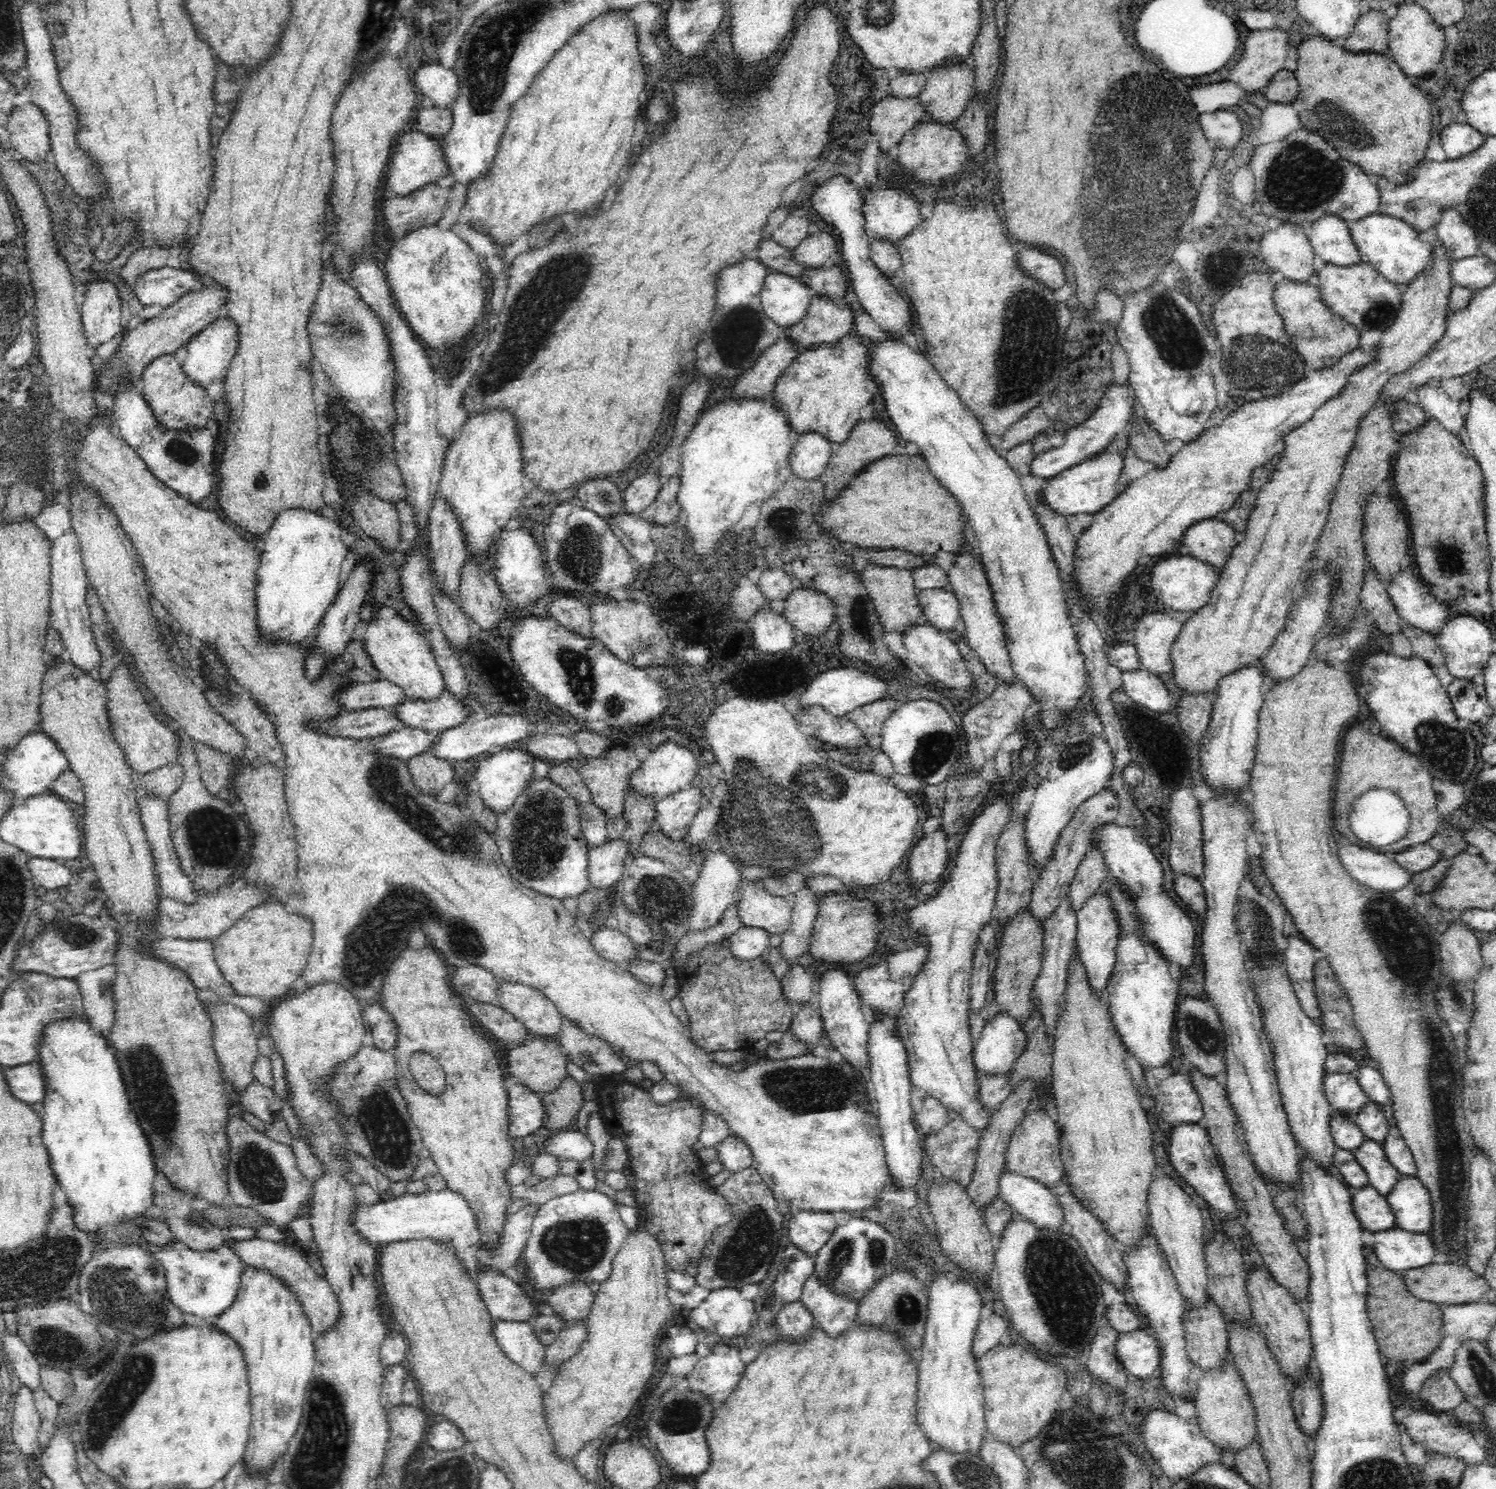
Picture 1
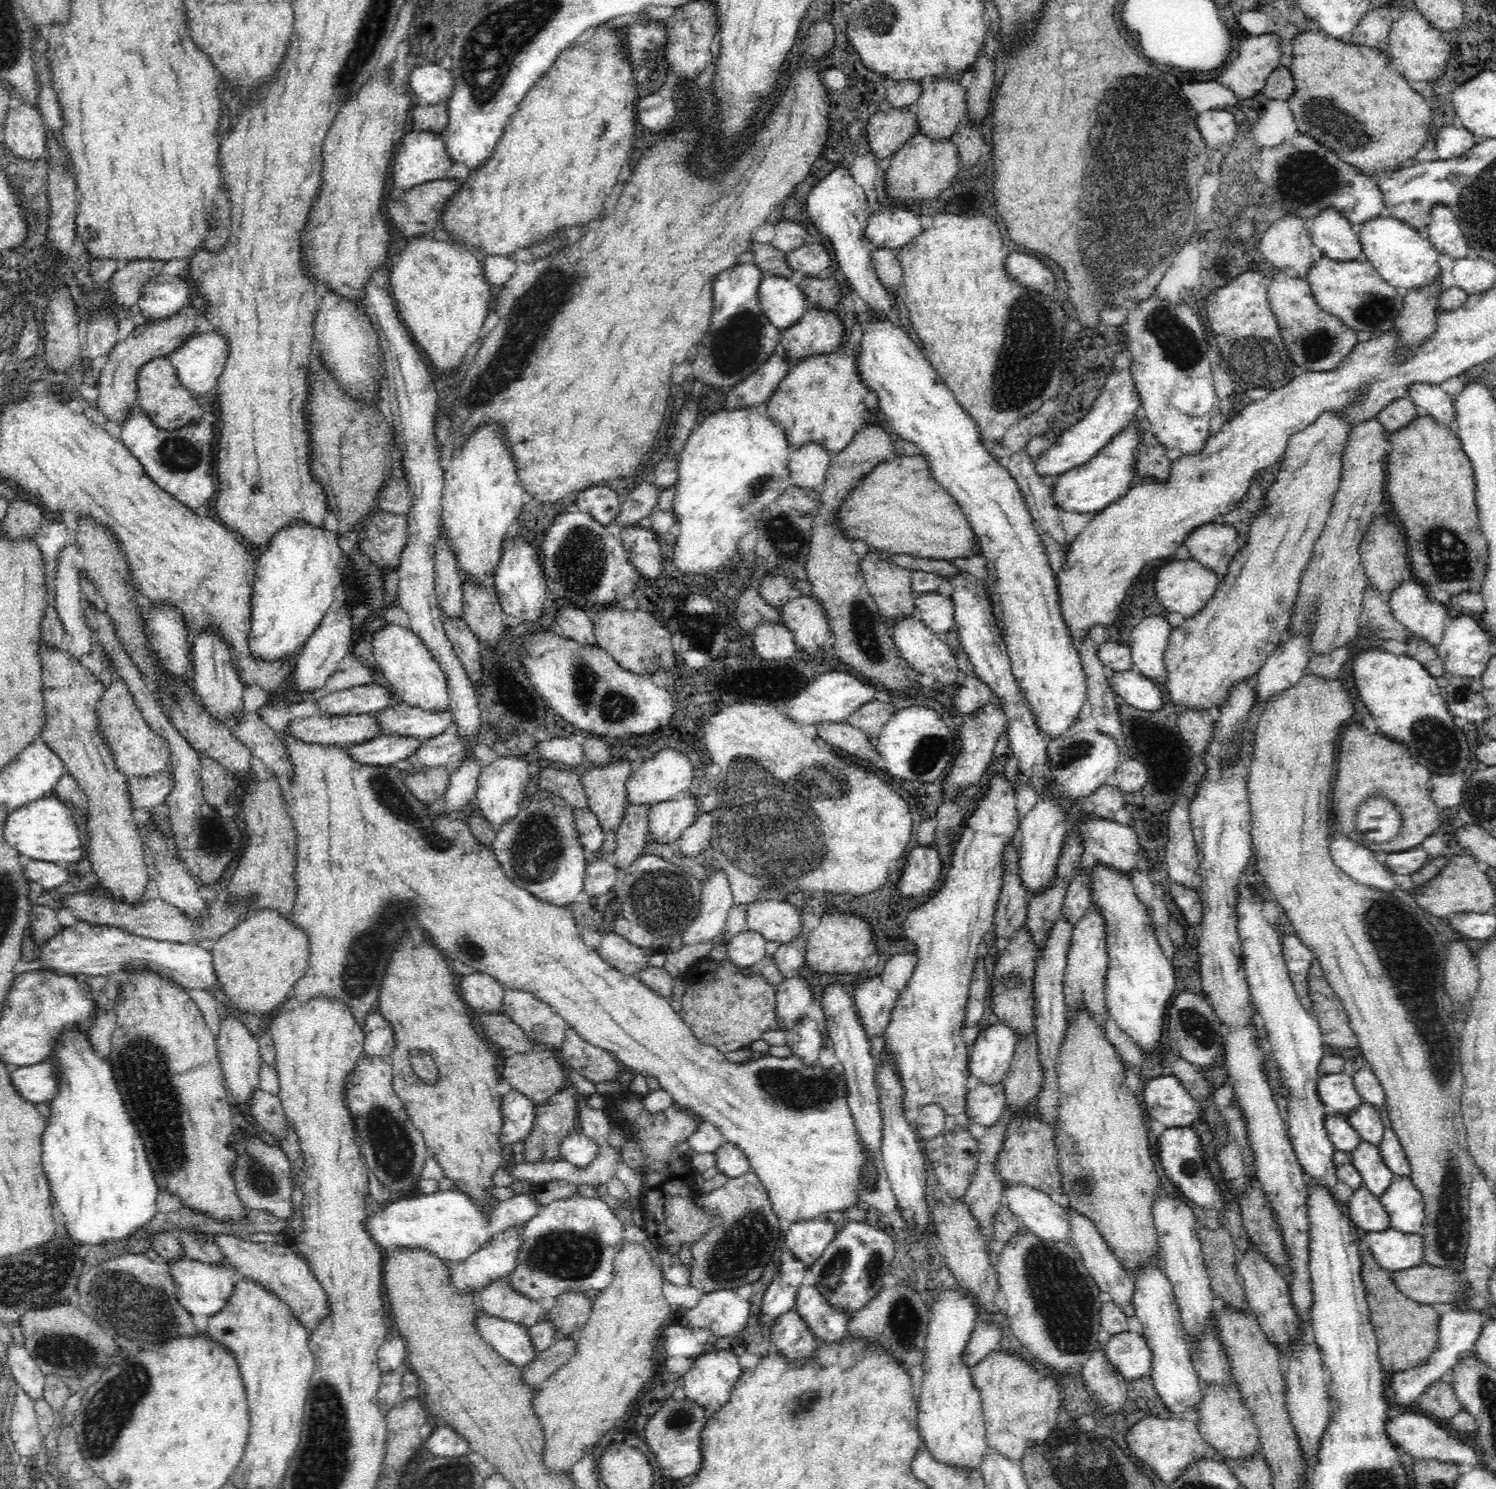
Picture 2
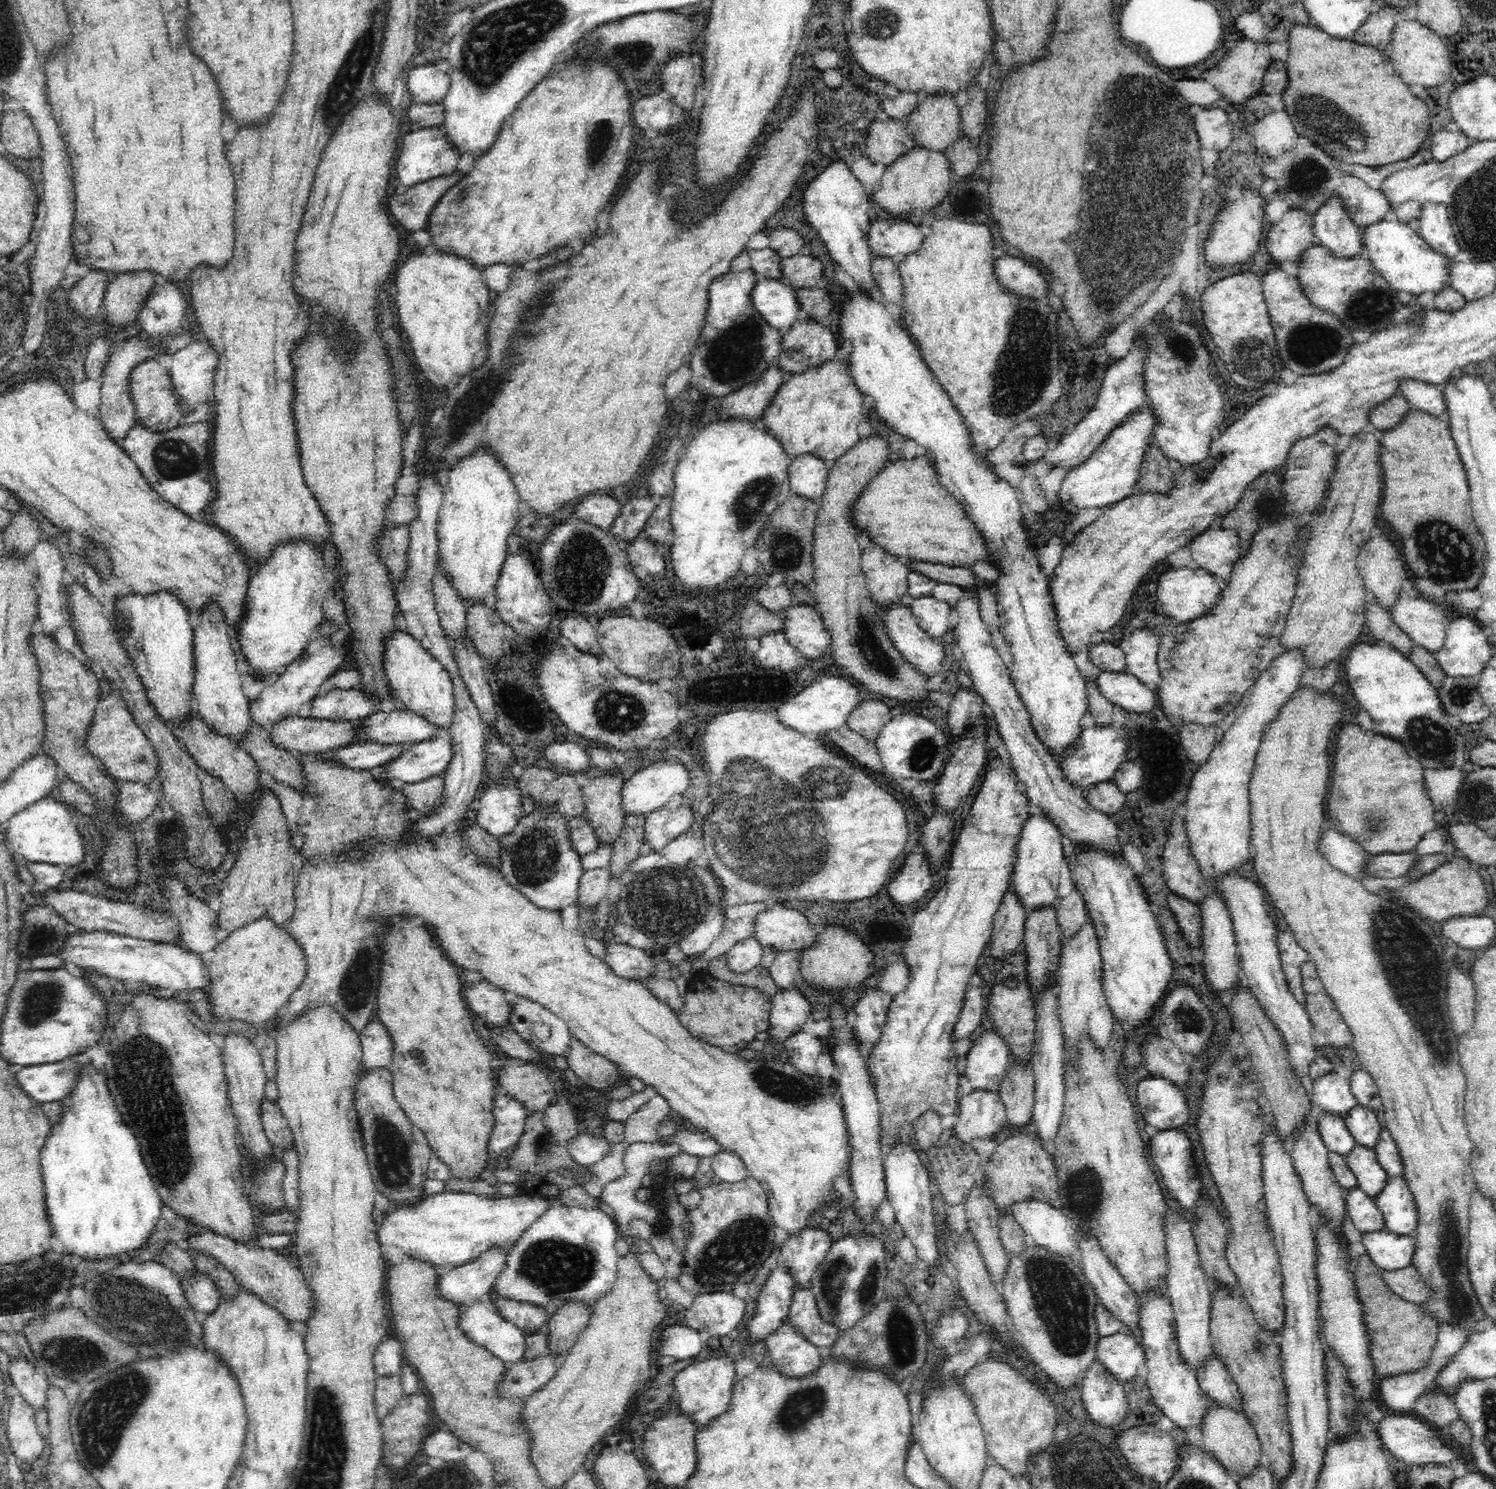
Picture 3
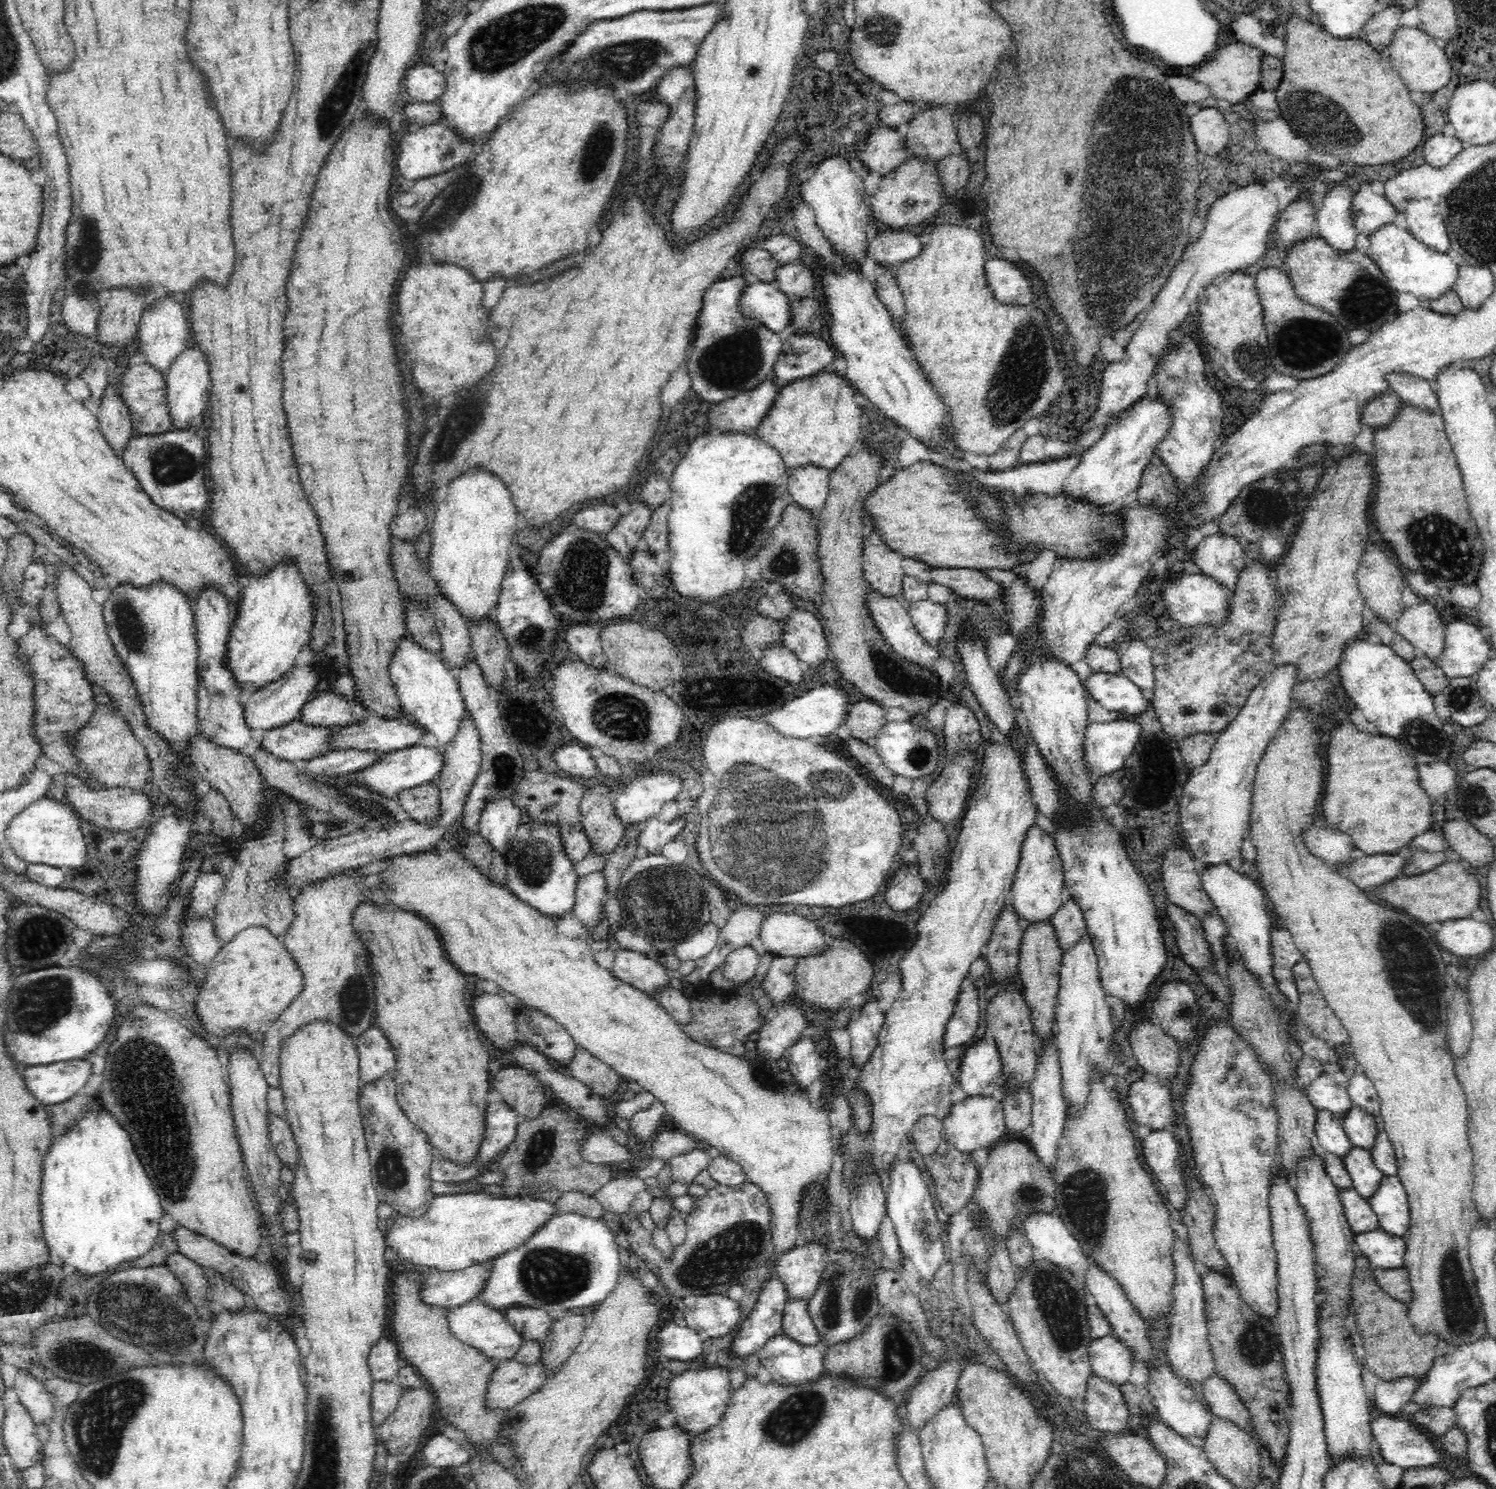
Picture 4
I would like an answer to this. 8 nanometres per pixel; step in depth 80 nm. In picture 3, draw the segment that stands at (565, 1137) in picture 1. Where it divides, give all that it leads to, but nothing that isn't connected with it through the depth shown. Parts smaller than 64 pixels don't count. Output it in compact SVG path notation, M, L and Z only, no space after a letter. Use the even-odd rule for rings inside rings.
M580 1133L573 1136L566 1145L568 1155L572 1162L581 1167L589 1167L591 1164L604 1159L607 1150L612 1148L606 1138L594 1138L588 1133Z

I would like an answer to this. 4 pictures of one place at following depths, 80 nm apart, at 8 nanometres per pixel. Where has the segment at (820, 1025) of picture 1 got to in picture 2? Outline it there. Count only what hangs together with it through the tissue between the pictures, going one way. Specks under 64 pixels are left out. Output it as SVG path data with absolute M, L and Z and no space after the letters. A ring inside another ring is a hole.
M809 1012L802 1020L793 1022L785 1031L786 1043L792 1047L794 1055L802 1057L804 1063L813 1065L818 1061L818 1052L822 1048L822 1032L818 1030L816 1020Z

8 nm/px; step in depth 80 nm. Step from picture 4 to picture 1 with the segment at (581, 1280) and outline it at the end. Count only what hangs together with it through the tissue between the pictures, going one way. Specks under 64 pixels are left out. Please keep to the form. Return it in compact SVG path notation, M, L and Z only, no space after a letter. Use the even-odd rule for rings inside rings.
M578 1188L576 1192L551 1198L541 1205L538 1216L534 1218L527 1243L519 1256L519 1260L524 1263L524 1282L538 1292L550 1292L553 1286L571 1280L584 1280L597 1287L608 1278L613 1258L624 1244L628 1232L630 1229L626 1228L622 1216L618 1213L611 1193Z

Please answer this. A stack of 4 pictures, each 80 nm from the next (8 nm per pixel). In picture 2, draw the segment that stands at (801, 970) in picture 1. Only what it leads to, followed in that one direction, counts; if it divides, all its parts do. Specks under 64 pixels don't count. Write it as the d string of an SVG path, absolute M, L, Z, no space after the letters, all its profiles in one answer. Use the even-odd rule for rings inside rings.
M800 973L779 982L776 992L777 1008L779 1009L779 1020L791 1025L793 1022L802 1020L809 1012L814 992L810 982Z

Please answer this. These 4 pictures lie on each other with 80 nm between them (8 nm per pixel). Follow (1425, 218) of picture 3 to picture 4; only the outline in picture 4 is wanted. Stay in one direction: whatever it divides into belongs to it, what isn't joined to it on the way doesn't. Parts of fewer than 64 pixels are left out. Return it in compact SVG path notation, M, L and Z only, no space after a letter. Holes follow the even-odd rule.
M1430 200L1414 201L1406 208L1404 216L1408 231L1428 248L1446 254L1452 241L1446 230L1444 209Z

